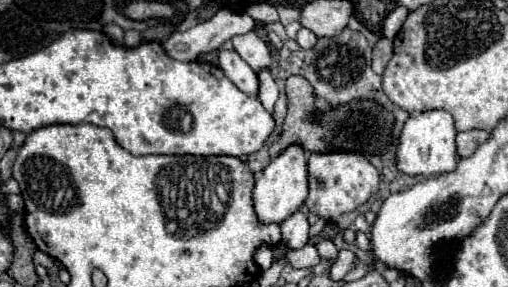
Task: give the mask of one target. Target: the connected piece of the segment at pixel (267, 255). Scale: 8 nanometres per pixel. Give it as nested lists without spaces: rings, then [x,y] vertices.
[[[267,245],[259,247],[259,251],[255,251],[255,261],[259,263],[259,267],[261,267],[263,271],[269,269],[271,263],[273,263],[273,251],[271,251],[271,247],[267,247]]]

